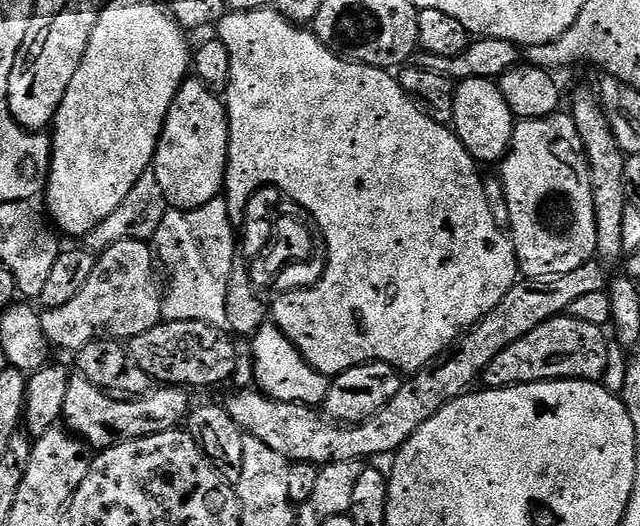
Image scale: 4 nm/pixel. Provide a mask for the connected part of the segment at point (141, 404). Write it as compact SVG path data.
M72 374L69 375L66 386L66 402L62 405L62 424L89 449L113 448L115 444L125 444L131 440L150 438L154 434L179 429L190 411L187 395L189 393L183 387L160 386L144 396L117 398L103 392L92 382L86 382L84 376Z

